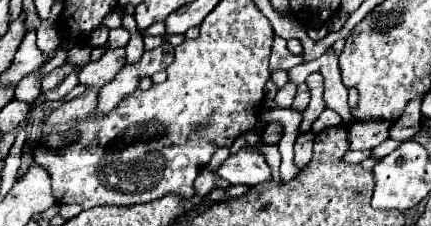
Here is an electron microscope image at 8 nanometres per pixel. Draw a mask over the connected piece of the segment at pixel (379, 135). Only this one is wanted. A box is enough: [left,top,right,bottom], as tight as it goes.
[347,118,389,150]

